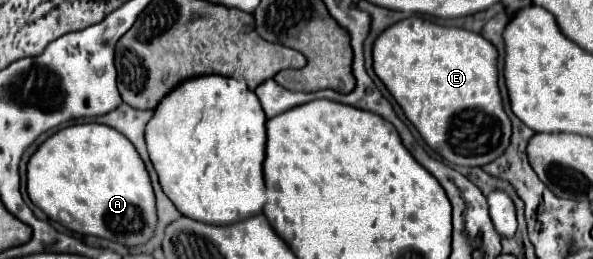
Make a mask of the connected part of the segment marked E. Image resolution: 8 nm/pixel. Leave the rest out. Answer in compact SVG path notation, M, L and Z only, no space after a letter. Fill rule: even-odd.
M420 17L402 19L384 29L372 45L374 73L402 107L408 121L418 129L430 149L454 165L482 167L498 159L510 143L510 119L502 109L498 91L498 51L482 35L460 29L442 27Z

